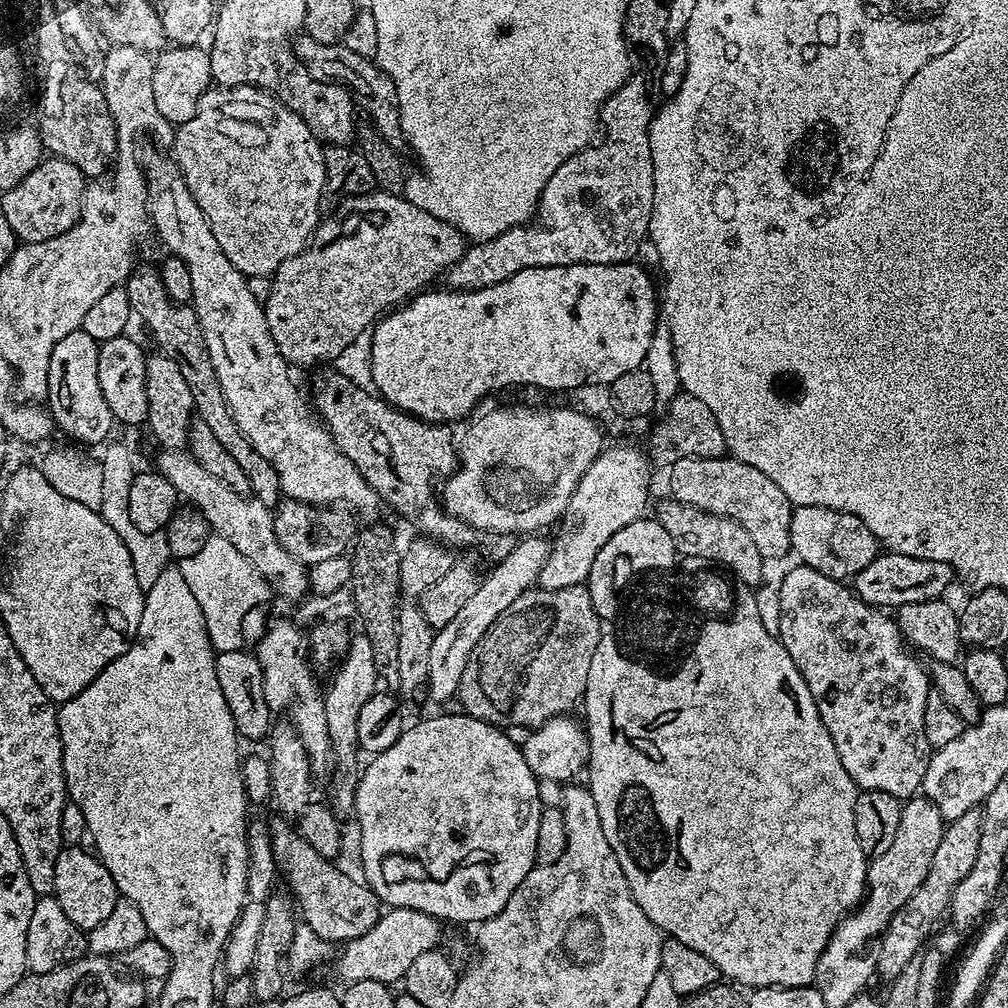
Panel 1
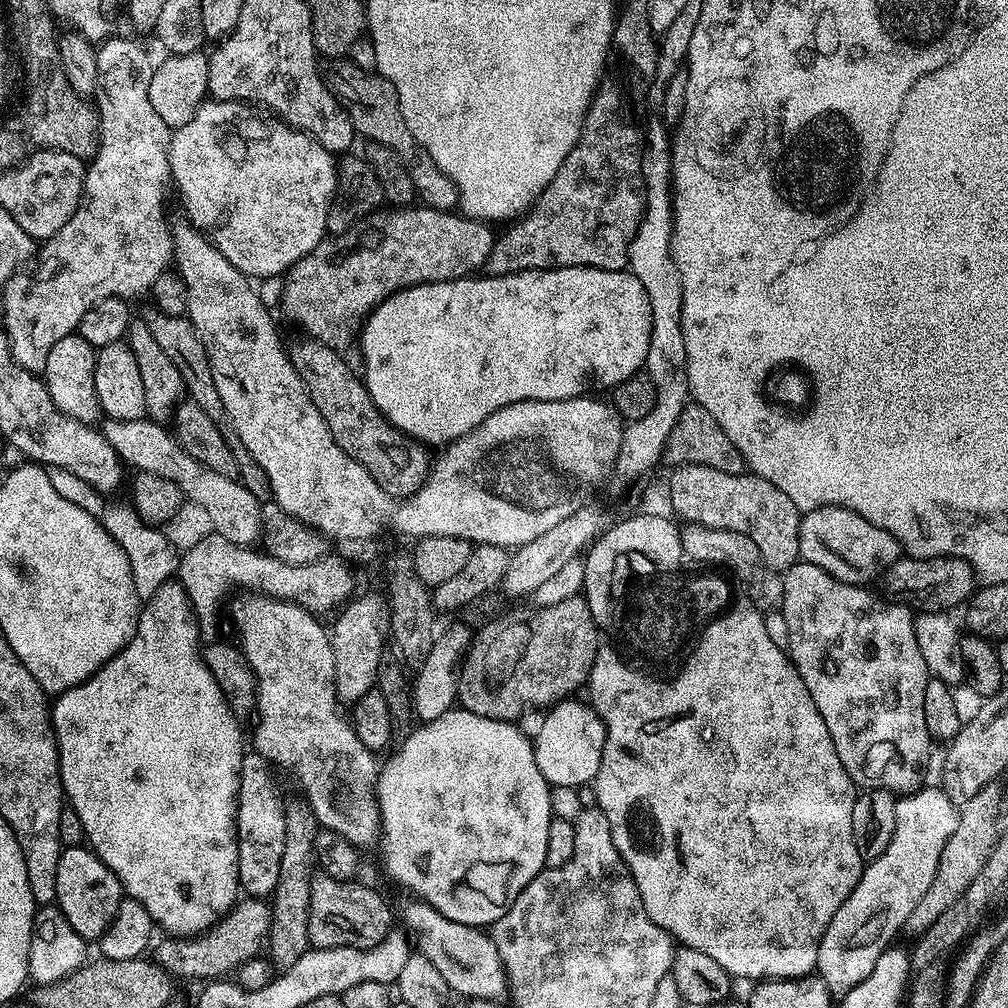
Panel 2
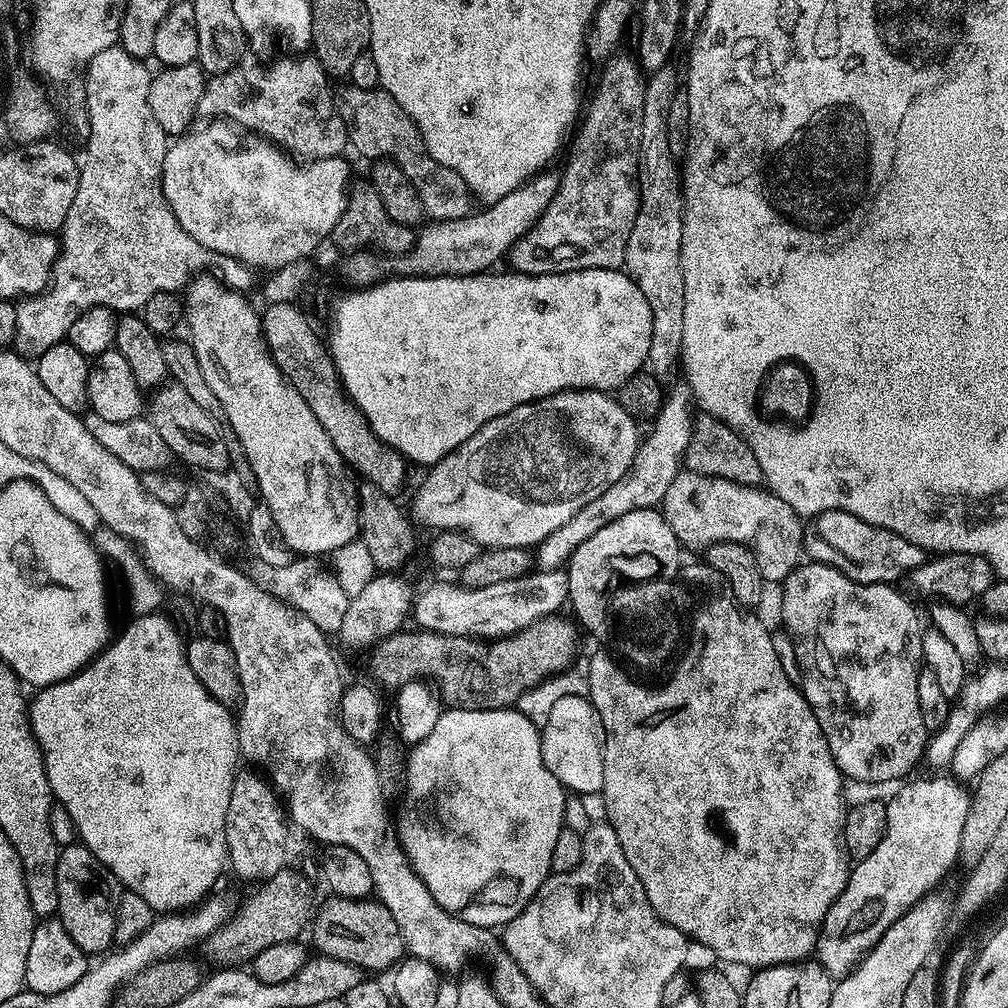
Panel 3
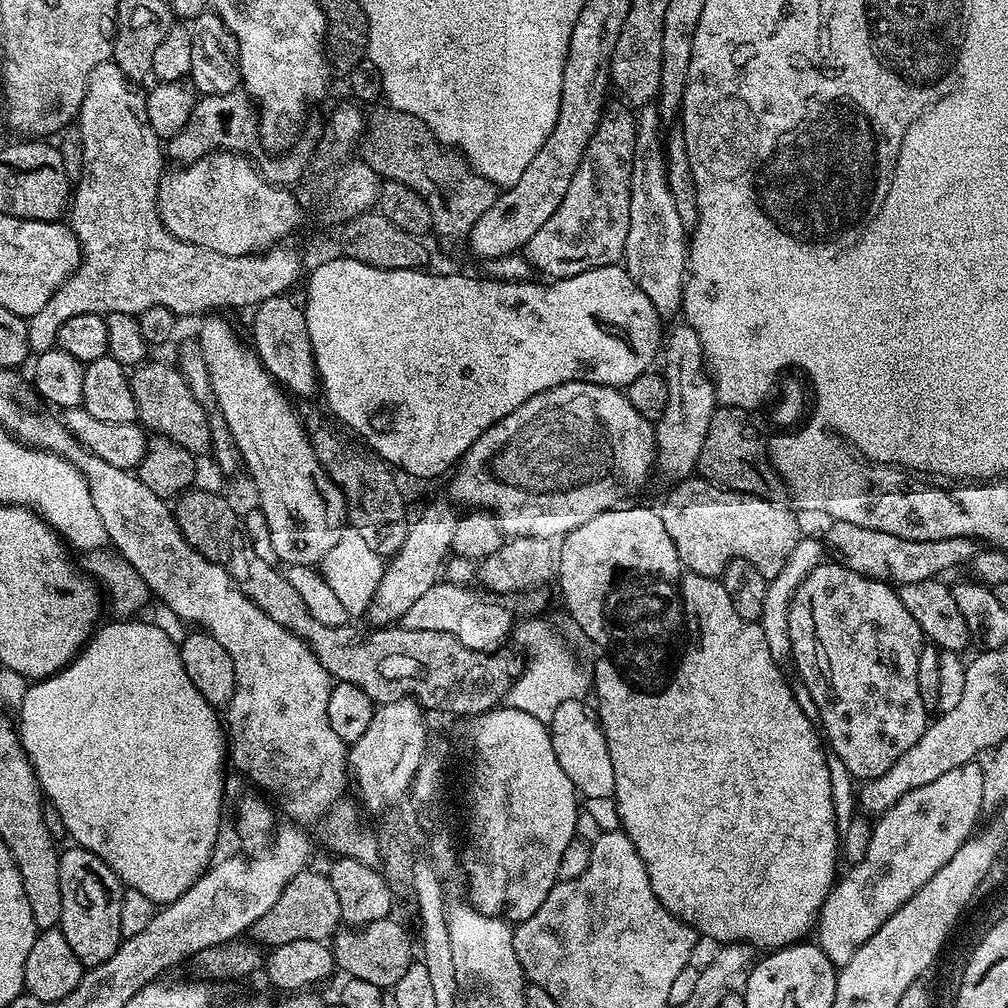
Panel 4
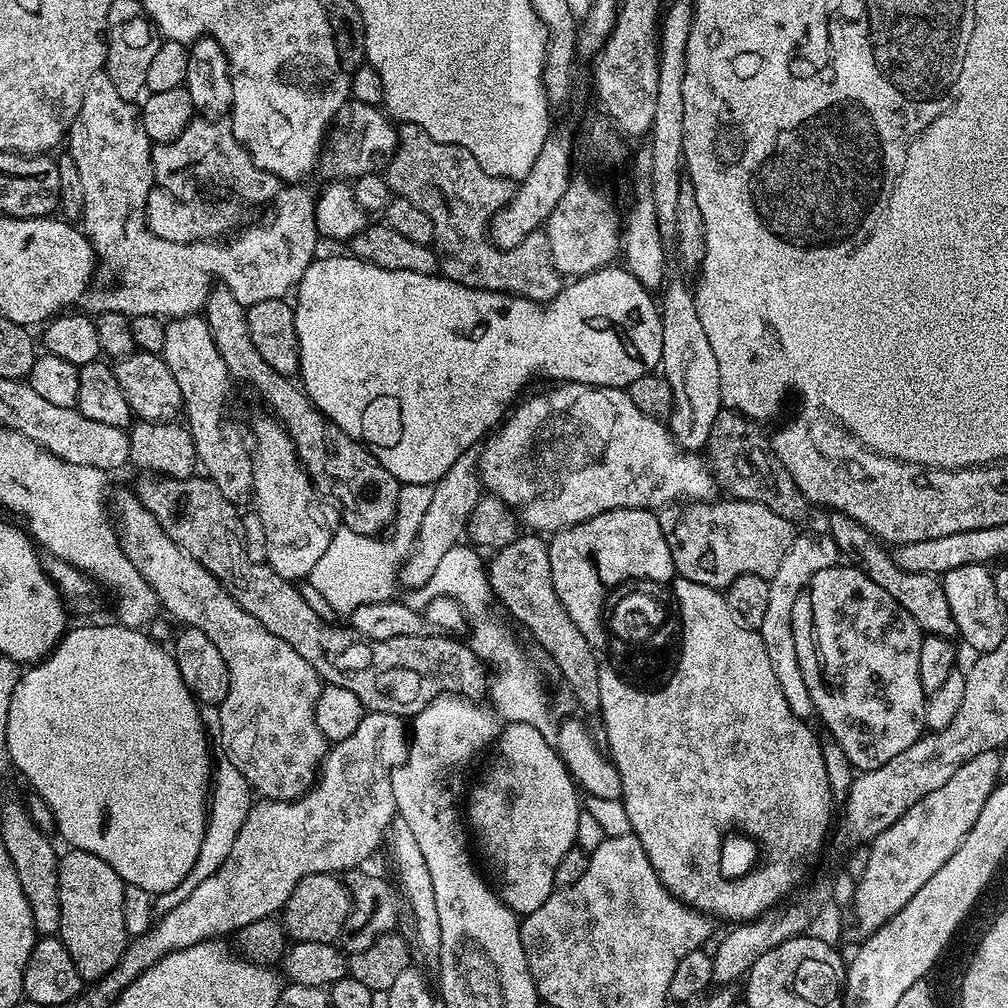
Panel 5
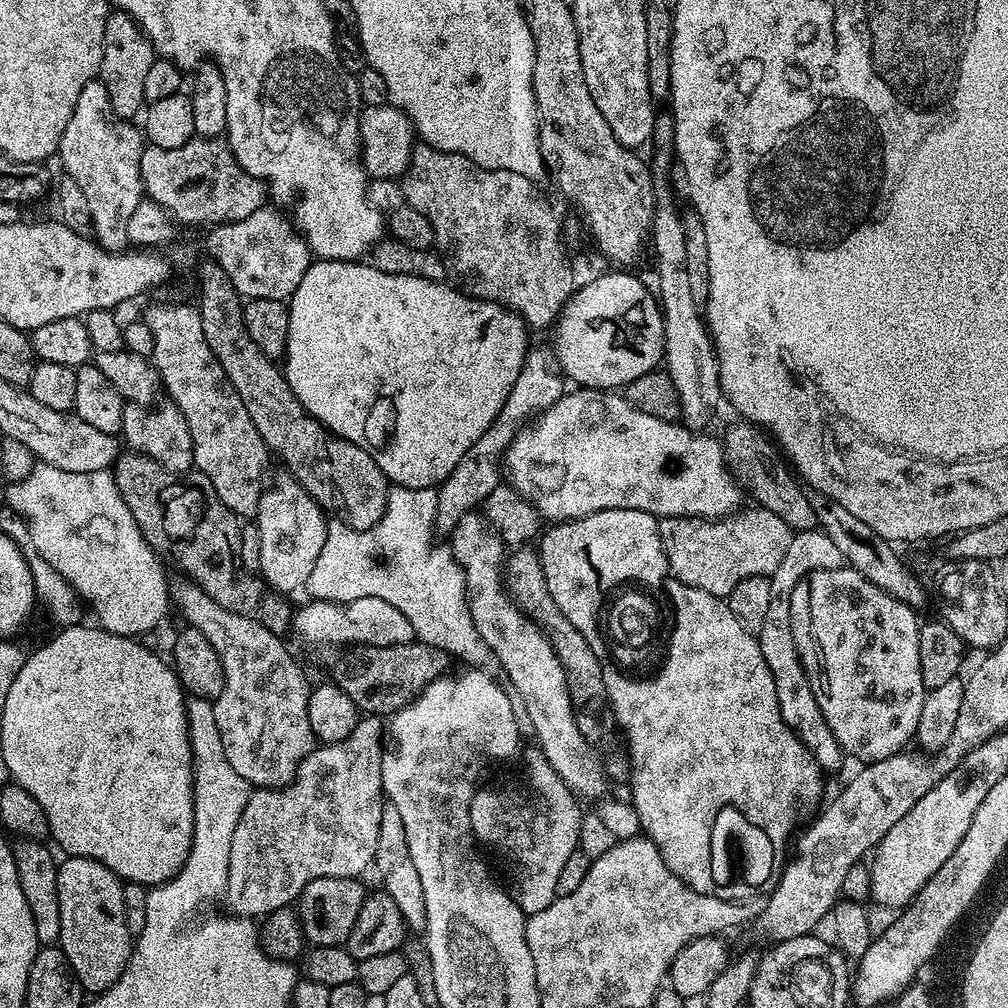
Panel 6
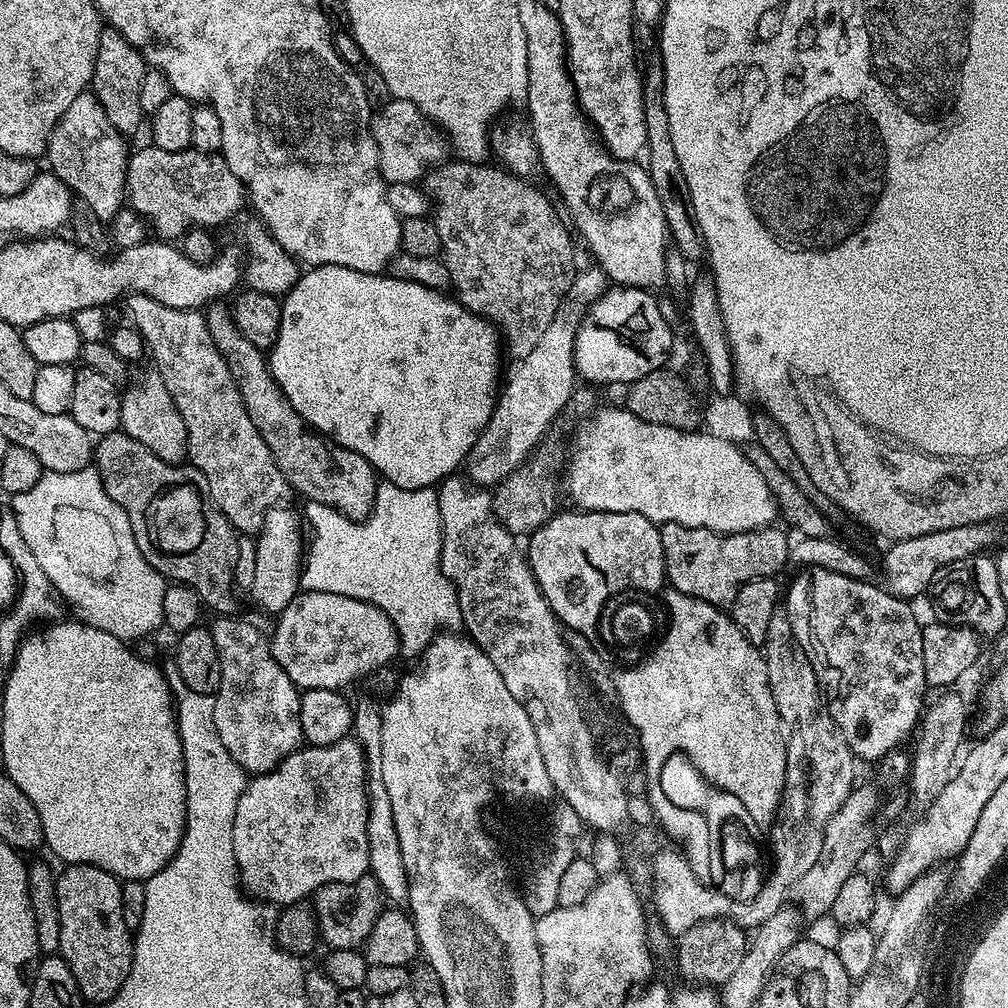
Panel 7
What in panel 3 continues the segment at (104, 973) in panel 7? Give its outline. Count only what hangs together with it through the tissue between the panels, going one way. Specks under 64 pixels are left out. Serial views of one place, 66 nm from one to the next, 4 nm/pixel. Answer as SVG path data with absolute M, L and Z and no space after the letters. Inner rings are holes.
M77 842L61 847L58 858L58 919L86 954L104 954L113 947L116 938L114 910L121 891L121 885L114 882L112 871L104 868L83 844Z

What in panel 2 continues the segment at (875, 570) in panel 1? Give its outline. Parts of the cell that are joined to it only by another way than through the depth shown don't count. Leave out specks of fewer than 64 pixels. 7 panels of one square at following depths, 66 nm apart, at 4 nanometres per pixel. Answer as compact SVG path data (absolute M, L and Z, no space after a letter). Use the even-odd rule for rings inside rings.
M935 556L925 560L901 558L888 565L882 573L883 595L897 603L906 604L913 610L944 612L965 603L978 587L976 571L957 556Z

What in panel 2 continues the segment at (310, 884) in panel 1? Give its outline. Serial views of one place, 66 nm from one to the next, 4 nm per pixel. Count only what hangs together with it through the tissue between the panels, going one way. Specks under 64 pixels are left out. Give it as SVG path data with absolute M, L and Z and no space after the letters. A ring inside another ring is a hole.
M325 874L313 879L309 900L308 942L312 948L356 947L372 949L394 928L392 908L380 892L352 880L336 880ZM339 924L364 924L364 928L336 928Z

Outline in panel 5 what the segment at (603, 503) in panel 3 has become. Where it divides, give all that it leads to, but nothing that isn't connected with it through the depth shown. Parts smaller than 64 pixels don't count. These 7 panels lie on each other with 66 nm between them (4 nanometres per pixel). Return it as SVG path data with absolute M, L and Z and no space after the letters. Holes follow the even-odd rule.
M669 279L662 289L664 301L659 301L660 321L662 322L662 374L670 382L674 394L672 414L666 427L676 440L676 445L686 452L699 453L707 449L710 430L714 418L722 410L720 402L720 363L710 350L710 338L702 330L698 318L696 297L691 287L687 288L680 280Z

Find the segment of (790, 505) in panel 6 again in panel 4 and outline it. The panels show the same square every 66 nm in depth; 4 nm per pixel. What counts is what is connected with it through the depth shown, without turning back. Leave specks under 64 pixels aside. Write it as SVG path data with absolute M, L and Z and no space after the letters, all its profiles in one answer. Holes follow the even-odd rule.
M723 406L717 407L716 413L710 418L710 430L706 430L706 442L696 459L696 472L711 484L717 484L719 488L731 492L783 501L786 496L784 480L765 455L765 445L759 444L736 416L739 415L735 411Z

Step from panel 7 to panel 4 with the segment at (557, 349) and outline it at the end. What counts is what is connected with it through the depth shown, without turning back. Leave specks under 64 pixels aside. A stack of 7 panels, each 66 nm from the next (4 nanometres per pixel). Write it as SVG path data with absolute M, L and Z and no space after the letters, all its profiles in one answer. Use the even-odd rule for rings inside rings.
M436 500L421 510L420 517L417 520L415 517L409 523L406 542L402 542L395 556L385 563L378 590L368 603L366 611L366 616L373 620L373 625L390 626L398 622L406 614L406 610L410 610L410 606L414 606L414 602L418 602L418 598L422 598L422 594L426 594L426 590L430 590L430 586L441 579L452 552L458 519L458 512L455 512L457 509L445 500Z

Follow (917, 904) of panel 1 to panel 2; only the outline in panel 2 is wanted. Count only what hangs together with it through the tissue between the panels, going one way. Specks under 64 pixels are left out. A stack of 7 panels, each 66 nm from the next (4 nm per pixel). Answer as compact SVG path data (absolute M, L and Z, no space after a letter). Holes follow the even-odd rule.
M993 782L982 786L974 798L970 798L965 804L959 805L958 826L954 826L954 834L946 842L942 850L942 858L938 862L938 870L934 874L934 882L930 882L930 888L926 894L922 894L922 902L914 906L910 914L906 928L913 934L921 934L941 917L950 905L958 902L963 892L970 886L979 872L986 866L987 859L995 848L1000 822L1000 788L999 783Z

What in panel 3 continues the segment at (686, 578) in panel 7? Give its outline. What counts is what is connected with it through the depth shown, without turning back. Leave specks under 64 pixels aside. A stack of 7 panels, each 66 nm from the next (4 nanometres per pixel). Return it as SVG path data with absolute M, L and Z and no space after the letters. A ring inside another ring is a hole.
M681 470L670 482L670 490L666 490L662 511L666 522L670 522L670 530L674 530L685 549L703 553L713 544L747 544L769 585L779 585L805 555L805 521L764 486L746 486L726 478Z

